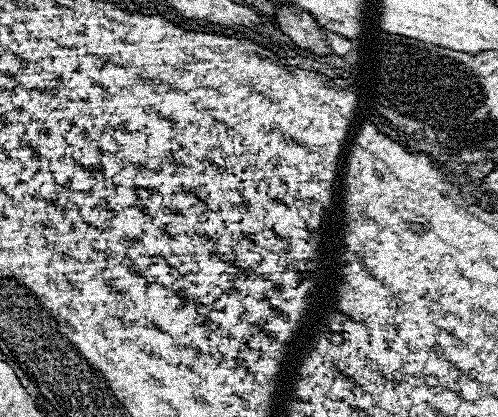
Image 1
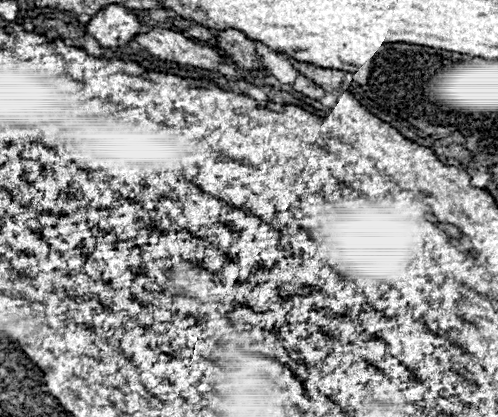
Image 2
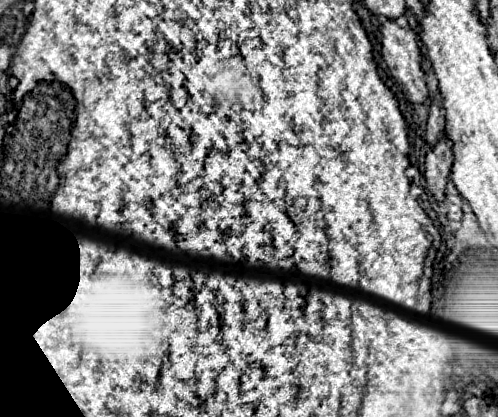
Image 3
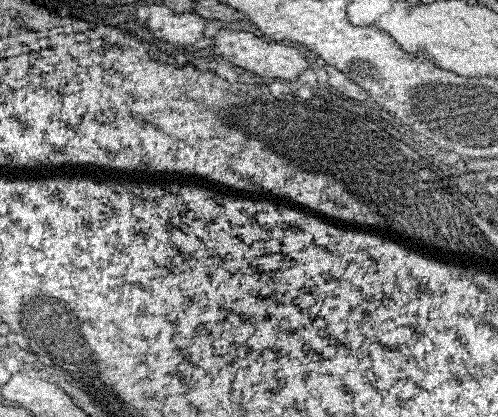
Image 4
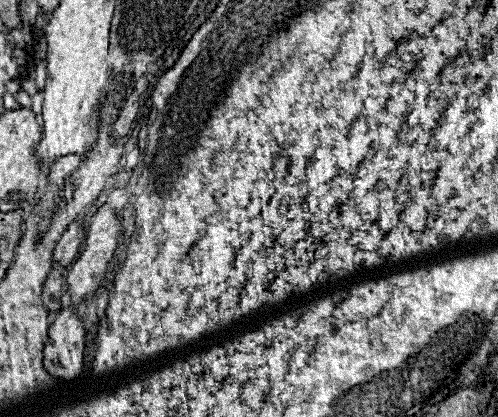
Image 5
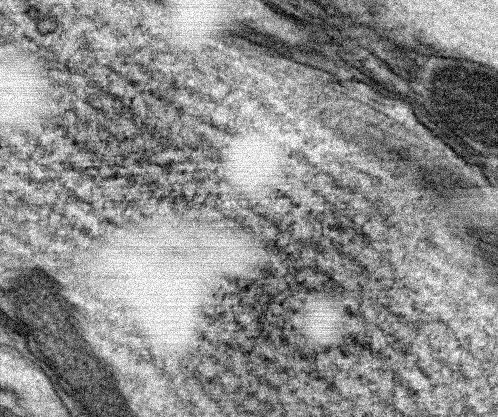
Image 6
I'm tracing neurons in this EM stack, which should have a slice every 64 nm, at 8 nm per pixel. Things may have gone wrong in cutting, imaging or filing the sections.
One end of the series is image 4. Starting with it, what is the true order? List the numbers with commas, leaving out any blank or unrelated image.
4, 5, 6, 2, 1, 3

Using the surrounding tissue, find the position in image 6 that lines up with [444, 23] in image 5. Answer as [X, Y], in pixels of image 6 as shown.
[450, 394]

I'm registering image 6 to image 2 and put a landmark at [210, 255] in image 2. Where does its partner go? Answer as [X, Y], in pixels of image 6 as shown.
[264, 223]

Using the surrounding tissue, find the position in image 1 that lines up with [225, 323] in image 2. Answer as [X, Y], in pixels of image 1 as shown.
[237, 315]

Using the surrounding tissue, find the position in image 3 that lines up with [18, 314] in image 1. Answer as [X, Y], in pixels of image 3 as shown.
[47, 119]

